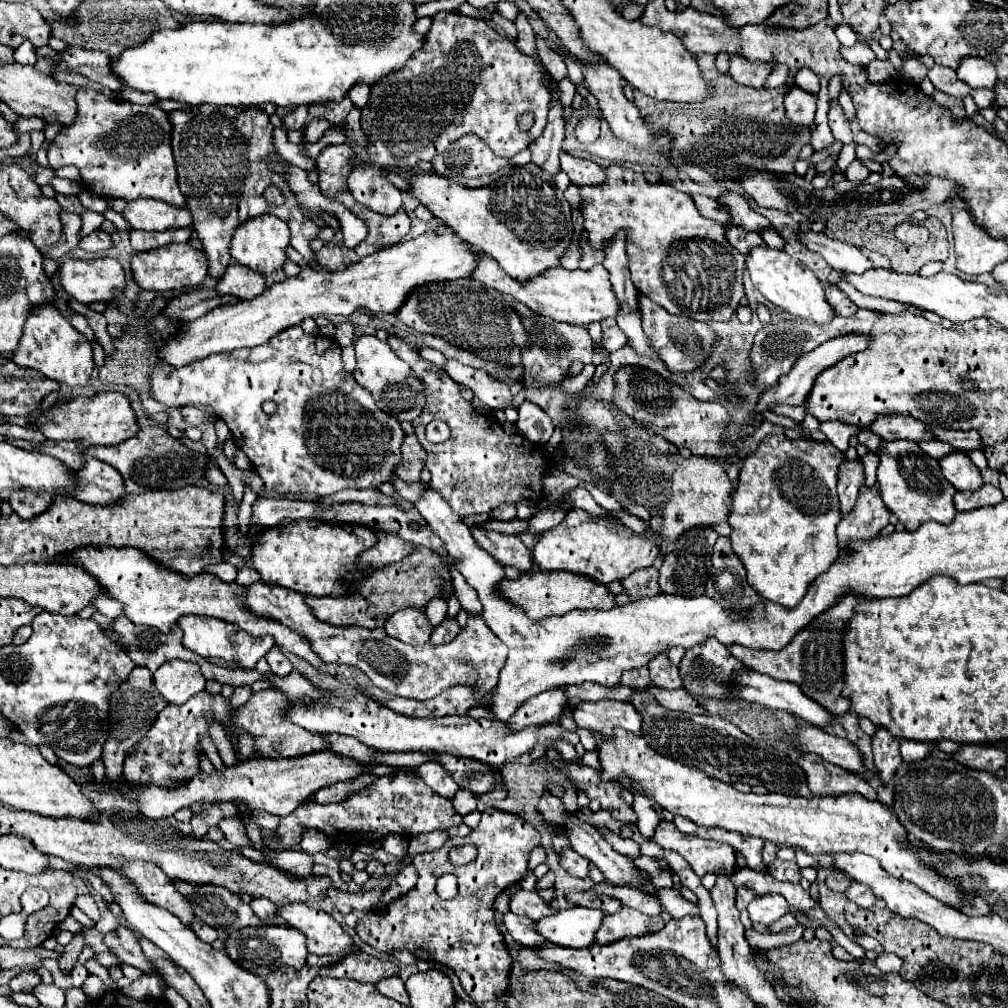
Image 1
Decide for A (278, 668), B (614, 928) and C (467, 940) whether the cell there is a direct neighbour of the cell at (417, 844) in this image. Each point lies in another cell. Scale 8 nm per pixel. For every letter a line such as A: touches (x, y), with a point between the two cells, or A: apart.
A: apart
B: apart
C: touches (433, 850)

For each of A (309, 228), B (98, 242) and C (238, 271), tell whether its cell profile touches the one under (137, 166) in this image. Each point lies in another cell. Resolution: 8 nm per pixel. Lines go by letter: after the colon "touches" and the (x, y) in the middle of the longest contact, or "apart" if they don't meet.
A: touches (174, 161)
B: apart
C: apart

